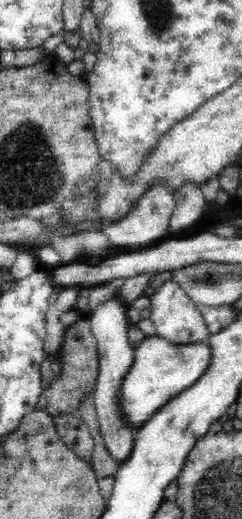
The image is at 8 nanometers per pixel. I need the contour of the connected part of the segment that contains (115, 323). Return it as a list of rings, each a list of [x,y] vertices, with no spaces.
[[[115,293],[87,315],[98,347],[98,379],[95,380],[94,392],[92,394],[95,400],[99,428],[110,455],[120,463],[126,462],[126,459],[129,458],[135,434],[130,429],[130,425],[127,425],[126,418],[122,417],[118,401],[116,401],[119,384],[122,383],[126,371],[130,371],[130,365],[134,361],[134,349],[132,349],[128,337],[128,327],[132,324],[127,316],[128,309],[129,305],[121,303],[117,293]]]

